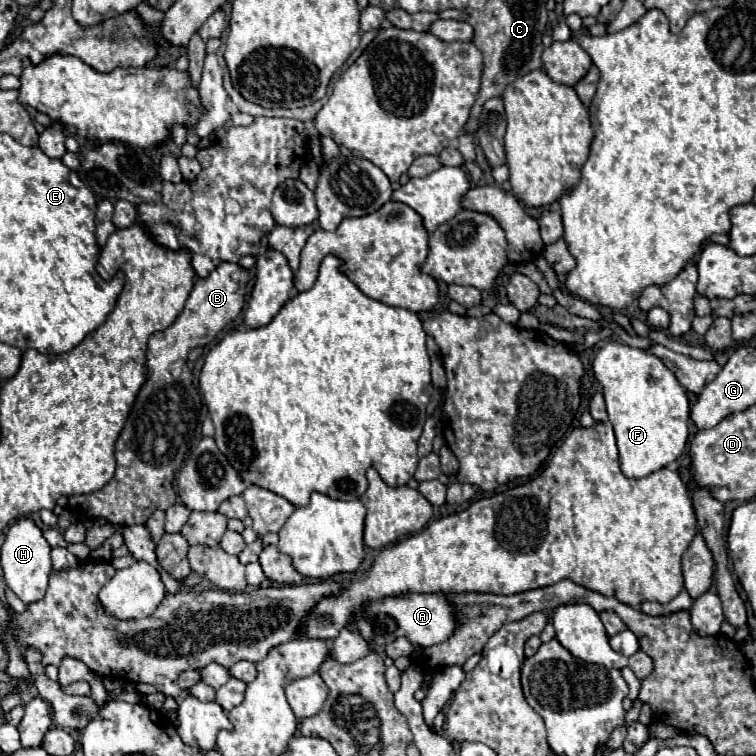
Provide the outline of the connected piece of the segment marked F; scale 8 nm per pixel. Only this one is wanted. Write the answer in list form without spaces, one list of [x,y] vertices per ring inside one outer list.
[[[611,341],[595,355],[593,373],[603,385],[609,421],[617,437],[619,465],[625,477],[645,477],[683,455],[689,439],[689,399],[673,371],[659,357]]]

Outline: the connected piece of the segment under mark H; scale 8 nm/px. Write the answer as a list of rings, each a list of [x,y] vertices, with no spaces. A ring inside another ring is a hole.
[[[21,519],[7,531],[7,539],[1,547],[1,565],[3,565],[7,587],[25,605],[39,601],[47,591],[47,577],[51,573],[51,555],[49,553],[51,553],[49,543],[43,539],[41,529],[31,519]]]

